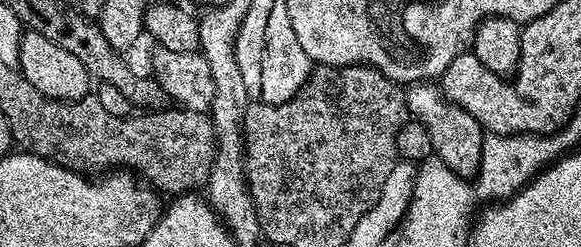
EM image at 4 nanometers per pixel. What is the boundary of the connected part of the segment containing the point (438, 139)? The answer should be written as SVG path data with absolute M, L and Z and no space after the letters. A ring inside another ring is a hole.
M420 82L411 85L406 90L406 104L409 117L428 128L428 136L432 136L434 157L448 164L448 168L452 168L452 172L456 172L461 178L477 175L482 163L484 131L481 124L472 116L468 116L464 108L447 102L441 85L438 84Z

